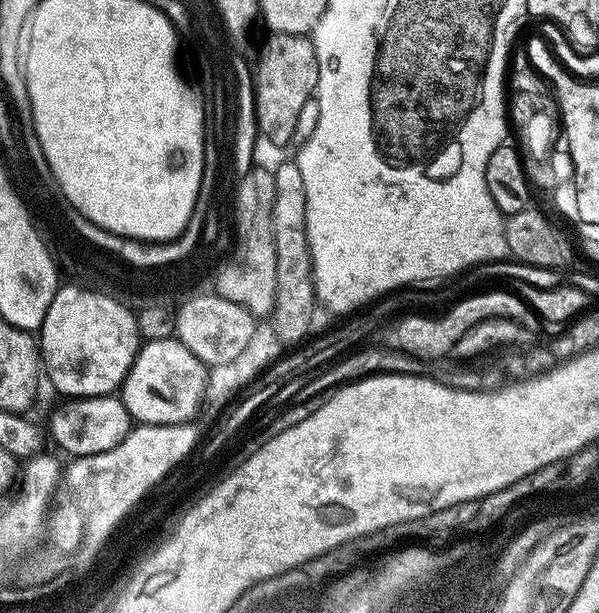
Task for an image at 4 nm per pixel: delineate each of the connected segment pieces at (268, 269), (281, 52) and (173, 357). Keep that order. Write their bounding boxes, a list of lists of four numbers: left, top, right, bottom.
[[215,166,278,318],[253,32,318,146],[118,338,209,425]]

